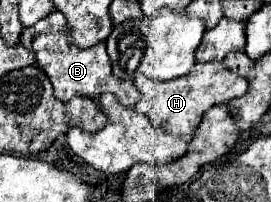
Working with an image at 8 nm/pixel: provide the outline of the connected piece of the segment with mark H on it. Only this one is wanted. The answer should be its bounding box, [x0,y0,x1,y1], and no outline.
[134,60,248,136]

